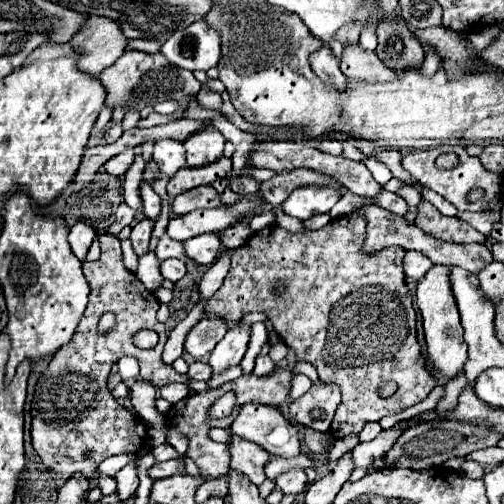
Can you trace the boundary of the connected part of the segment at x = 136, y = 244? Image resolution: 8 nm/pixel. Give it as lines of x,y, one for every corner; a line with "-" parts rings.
142,219
140,223
136,223
136,225
132,227
130,241
132,241
132,249
134,249
134,253
136,253
138,257
148,251
152,227
154,227
154,221
152,221
152,219

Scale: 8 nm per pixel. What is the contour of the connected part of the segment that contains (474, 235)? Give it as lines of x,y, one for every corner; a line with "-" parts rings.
424,199
418,203
416,223
422,231
443,241
454,241
454,243
484,243
486,241
486,237
482,233
478,233
472,225
468,225
466,221
462,221
458,217
442,215

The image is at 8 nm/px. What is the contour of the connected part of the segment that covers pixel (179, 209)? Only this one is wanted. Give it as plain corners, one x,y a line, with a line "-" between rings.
202,185
196,189
190,189
182,195
178,195
172,203
172,213
174,215
186,215
188,211
196,209
214,209
222,204
220,195
214,191
212,185

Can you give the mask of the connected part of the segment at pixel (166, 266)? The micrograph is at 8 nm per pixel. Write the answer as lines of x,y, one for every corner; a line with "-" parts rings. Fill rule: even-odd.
166,259
166,261
160,265
160,273
162,273
164,279
176,283
176,281
180,281
180,279
186,275
186,265
184,265
184,261
180,261
180,259

